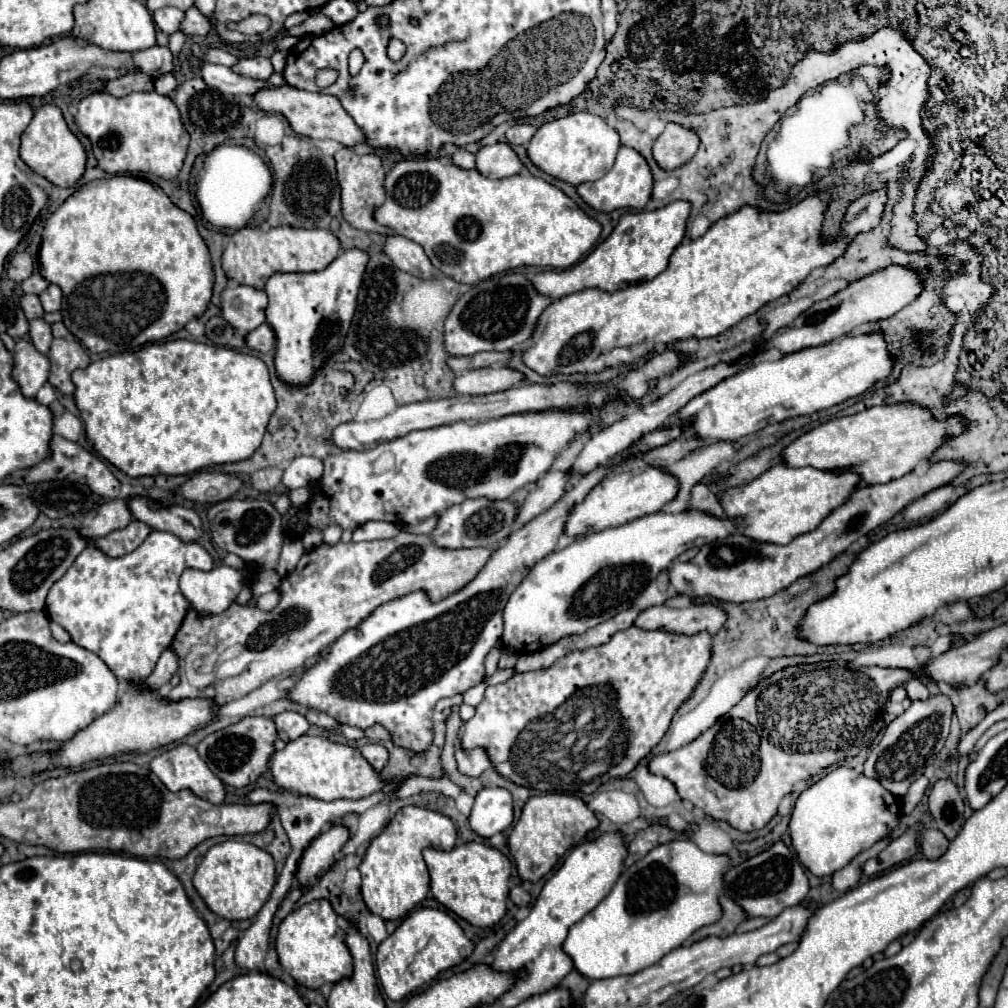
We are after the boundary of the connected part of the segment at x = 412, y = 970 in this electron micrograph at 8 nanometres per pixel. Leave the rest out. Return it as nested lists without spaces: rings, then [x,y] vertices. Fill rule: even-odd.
[[[415,908],[397,930],[379,944],[375,954],[377,974],[383,990],[391,1000],[401,1000],[407,994],[419,990],[437,978],[439,972],[459,964],[473,952],[473,942],[463,934],[461,926],[443,910],[437,908]]]

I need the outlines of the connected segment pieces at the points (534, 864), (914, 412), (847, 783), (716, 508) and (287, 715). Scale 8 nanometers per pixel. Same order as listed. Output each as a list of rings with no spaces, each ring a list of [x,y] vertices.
[[[543,793],[529,798],[529,802],[523,806],[519,822],[511,828],[509,834],[509,852],[517,864],[517,872],[521,880],[537,882],[547,872],[553,870],[553,866],[559,862],[559,858],[575,844],[579,844],[587,832],[597,828],[595,814],[585,806],[585,802],[577,795],[569,793]]]
[[[911,402],[911,406],[873,406],[853,416],[833,418],[809,430],[783,450],[783,458],[789,466],[797,468],[813,466],[831,472],[851,468],[861,474],[859,486],[885,484],[905,476],[919,462],[929,460],[931,454],[939,450],[943,434],[959,434],[963,426],[967,426],[963,418],[947,418],[947,422],[935,422],[935,418],[931,418],[923,406],[915,406],[915,402]]]
[[[837,768],[807,788],[795,804],[789,832],[799,862],[815,876],[829,876],[851,862],[859,852],[891,836],[899,826],[901,808],[879,780],[851,768]]]
[[[699,482],[697,486],[693,486],[693,490],[691,490],[691,508],[715,514],[719,518],[725,516],[723,514],[723,506],[719,502],[719,494],[715,494],[711,490],[711,486],[705,484],[705,482]]]
[[[281,712],[277,714],[275,718],[275,724],[277,724],[277,730],[279,730],[279,738],[285,740],[285,742],[291,742],[291,740],[297,740],[299,736],[307,734],[309,730],[309,720],[299,714],[299,712]]]

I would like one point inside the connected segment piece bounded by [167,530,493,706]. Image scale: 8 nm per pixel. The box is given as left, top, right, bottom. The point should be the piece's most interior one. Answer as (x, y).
(224, 656)

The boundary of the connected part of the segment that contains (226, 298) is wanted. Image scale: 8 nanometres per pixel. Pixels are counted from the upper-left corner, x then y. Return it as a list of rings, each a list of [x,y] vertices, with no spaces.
[[[231,284],[221,294],[221,310],[223,310],[221,316],[233,328],[247,334],[267,320],[265,316],[267,302],[269,300],[265,290],[257,290],[253,286],[243,286],[243,284],[239,286]]]

